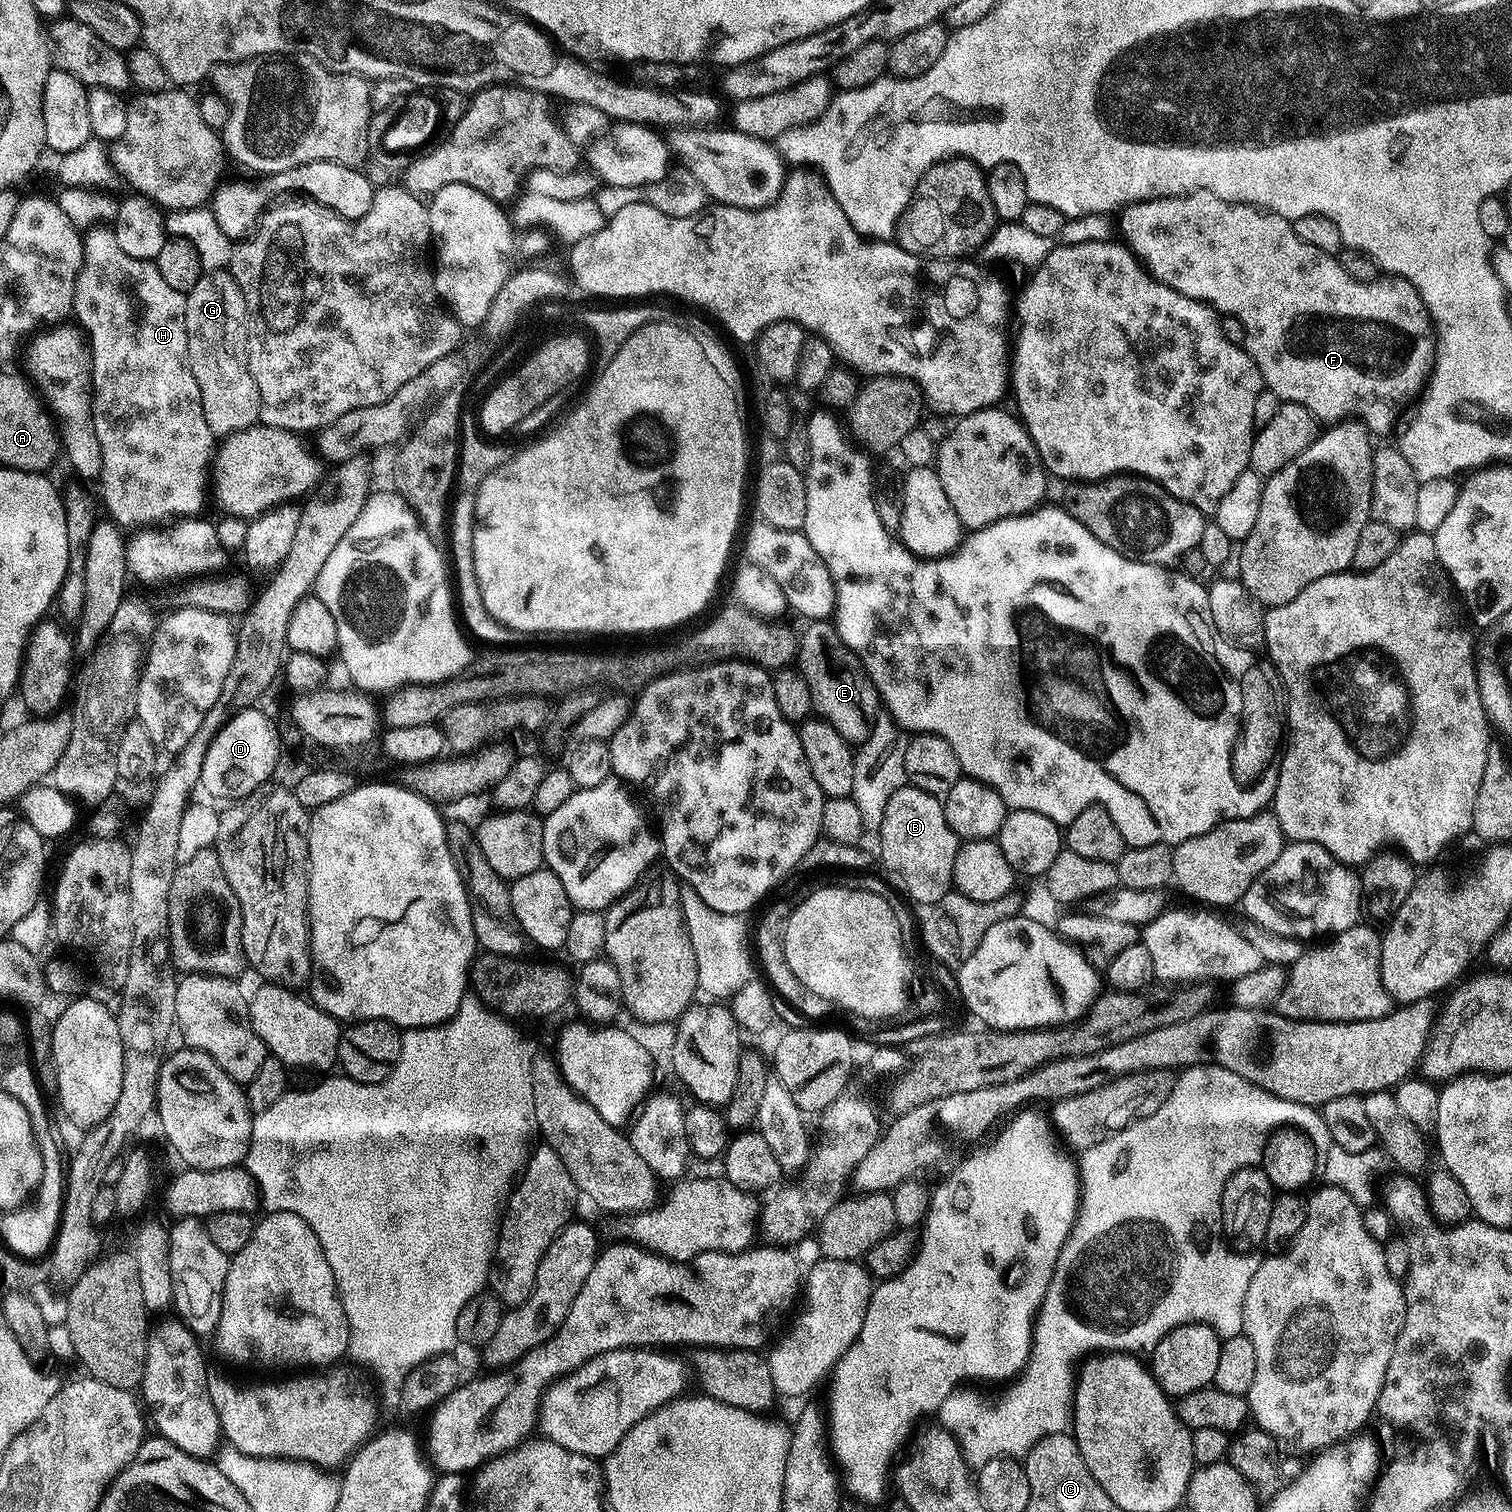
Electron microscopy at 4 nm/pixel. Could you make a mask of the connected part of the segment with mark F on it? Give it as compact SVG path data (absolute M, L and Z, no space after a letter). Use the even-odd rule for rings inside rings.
M1190 192L1187 196L1163 196L1160 200L1141 200L1138 204L1130 204L1127 208L1123 209L1123 212L1118 218L1118 232L1122 235L1123 243L1127 244L1137 256L1140 257L1144 266L1152 274L1154 280L1159 280L1160 283L1166 284L1178 290L1180 294L1186 294L1188 298L1194 298L1195 300L1201 300L1204 304L1211 304L1213 308L1216 309L1217 313L1223 314L1224 316L1237 316L1243 326L1245 327L1245 340L1242 345L1245 352L1253 362L1258 366L1258 370L1262 374L1264 379L1265 389L1274 394L1278 394L1278 398L1282 402L1287 402L1289 404L1297 404L1302 406L1306 410L1310 410L1310 414L1315 416L1317 421L1323 422L1325 420L1325 425L1335 426L1341 422L1348 422L1355 418L1359 423L1363 424L1365 428L1368 429L1369 433L1373 437L1384 436L1392 427L1396 424L1396 419L1400 416L1400 411L1407 406L1408 403L1411 405L1414 398L1419 397L1423 393L1429 376L1432 375L1432 366L1436 363L1436 333L1434 331L1434 325L1432 323L1432 317L1428 314L1428 308L1422 302L1422 298L1418 294L1418 290L1409 282L1409 280L1404 280L1400 276L1389 276L1387 274L1381 275L1379 280L1359 280L1354 278L1350 274L1346 274L1346 270L1340 265L1339 259L1336 256L1331 256L1326 254L1322 250L1317 250L1314 246L1309 246L1307 242L1302 242L1302 238L1298 238L1298 234L1294 234L1292 229L1292 221L1282 218L1278 214L1273 212L1265 212L1259 208L1253 208L1251 203L1248 202L1233 202L1231 200L1223 200L1218 198L1218 194L1210 194L1209 192Z

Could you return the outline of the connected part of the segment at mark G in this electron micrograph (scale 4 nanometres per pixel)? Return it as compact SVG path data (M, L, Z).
M227 270L218 272L204 272L200 280L186 294L186 338L188 339L188 365L194 374L194 382L198 382L198 390L202 394L202 414L206 414L206 426L210 426L213 437L223 438L246 430L251 424L257 423L260 418L260 395L258 386L254 386L254 378L250 374L248 365L248 311L246 310L246 298L242 298L242 290L238 282L234 282L232 273Z

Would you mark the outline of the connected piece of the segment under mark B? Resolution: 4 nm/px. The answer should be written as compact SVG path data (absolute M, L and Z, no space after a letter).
M905 786L889 791L885 804L886 810L881 812L882 826L878 833L879 863L884 863L900 879L899 887L904 887L903 891L909 897L912 895L917 905L938 902L938 898L953 891L954 858L961 846L961 841L946 822L941 797Z

